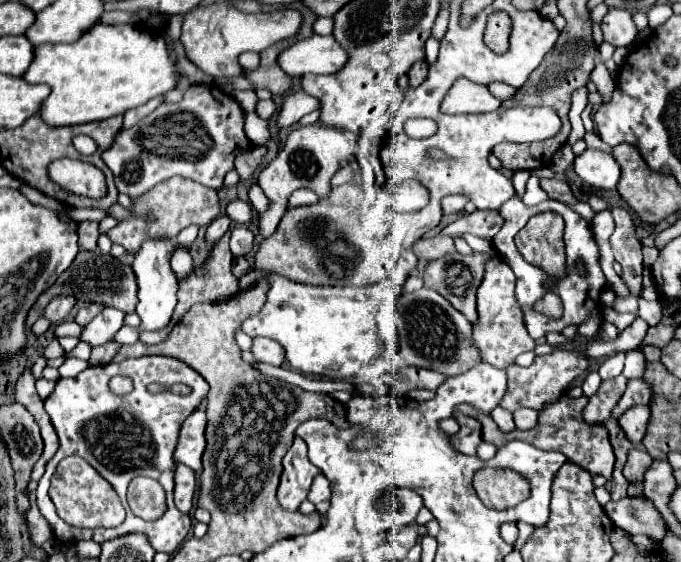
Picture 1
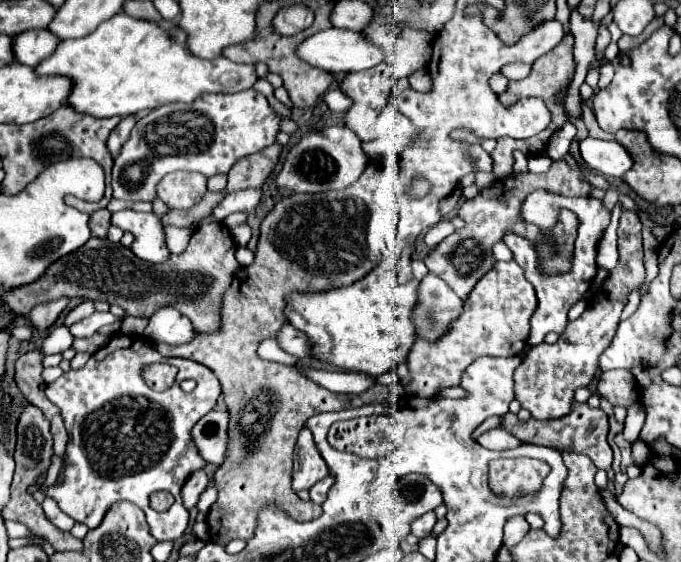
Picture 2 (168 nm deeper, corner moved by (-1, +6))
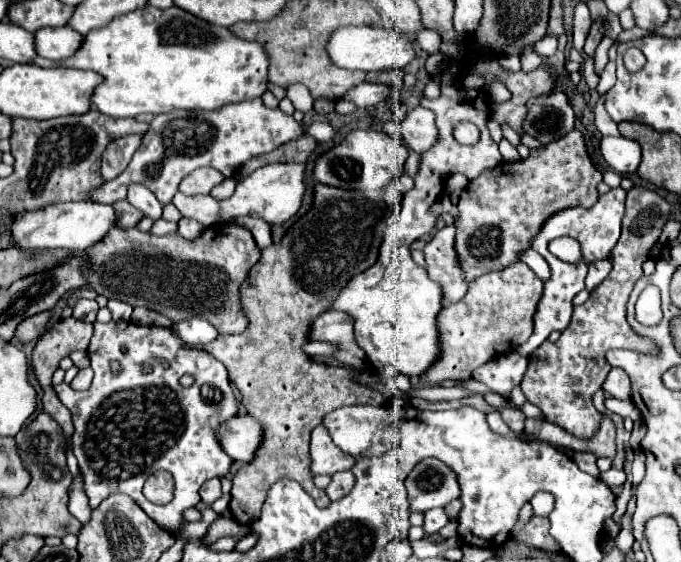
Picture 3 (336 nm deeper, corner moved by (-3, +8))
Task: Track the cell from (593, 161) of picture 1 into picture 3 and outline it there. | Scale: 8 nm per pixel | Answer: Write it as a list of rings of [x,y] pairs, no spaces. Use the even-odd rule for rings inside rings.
[[[605,136],[601,140],[601,154],[619,174],[633,174],[641,164],[641,146],[631,138]]]

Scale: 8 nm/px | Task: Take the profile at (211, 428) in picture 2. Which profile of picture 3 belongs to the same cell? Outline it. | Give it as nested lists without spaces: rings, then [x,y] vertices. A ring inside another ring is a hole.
[[[235,416],[219,428],[223,448],[239,464],[247,464],[255,458],[255,452],[263,444],[263,424],[253,416]]]

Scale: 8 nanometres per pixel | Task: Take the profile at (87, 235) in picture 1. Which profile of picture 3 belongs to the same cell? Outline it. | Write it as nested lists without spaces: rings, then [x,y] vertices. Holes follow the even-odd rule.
[[[127,200],[115,202],[113,208],[115,208],[115,212],[119,212],[119,226],[121,228],[135,228],[137,222],[143,218],[143,212],[139,212],[137,208],[131,208],[131,204]]]

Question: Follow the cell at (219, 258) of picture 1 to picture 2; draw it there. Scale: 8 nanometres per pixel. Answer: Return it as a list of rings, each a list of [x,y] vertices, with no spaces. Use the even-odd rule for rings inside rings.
[[[217,222],[201,224],[187,250],[183,254],[171,254],[169,262],[161,266],[149,266],[131,254],[129,248],[121,244],[111,244],[109,240],[89,238],[79,250],[57,260],[49,266],[37,282],[21,286],[21,290],[9,290],[5,294],[5,304],[19,316],[27,318],[29,310],[41,302],[57,300],[61,296],[101,300],[107,304],[121,306],[129,316],[147,318],[159,306],[175,306],[185,314],[199,332],[213,332],[219,328],[219,302],[221,294],[229,288],[233,274],[239,270],[235,260],[235,242],[229,230]]]

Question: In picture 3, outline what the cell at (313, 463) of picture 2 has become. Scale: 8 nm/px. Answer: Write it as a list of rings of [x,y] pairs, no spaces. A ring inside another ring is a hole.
[[[317,426],[311,434],[311,458],[313,458],[313,464],[311,464],[311,470],[313,474],[335,474],[339,470],[351,470],[353,464],[355,464],[355,458],[345,454],[343,450],[339,450],[327,428],[323,426]]]

